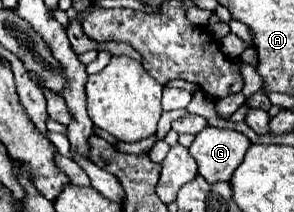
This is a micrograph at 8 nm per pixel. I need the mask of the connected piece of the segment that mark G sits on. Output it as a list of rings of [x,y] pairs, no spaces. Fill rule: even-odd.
[[[206,126],[196,134],[190,154],[198,162],[198,174],[208,182],[230,180],[250,148],[248,136],[228,128]]]

